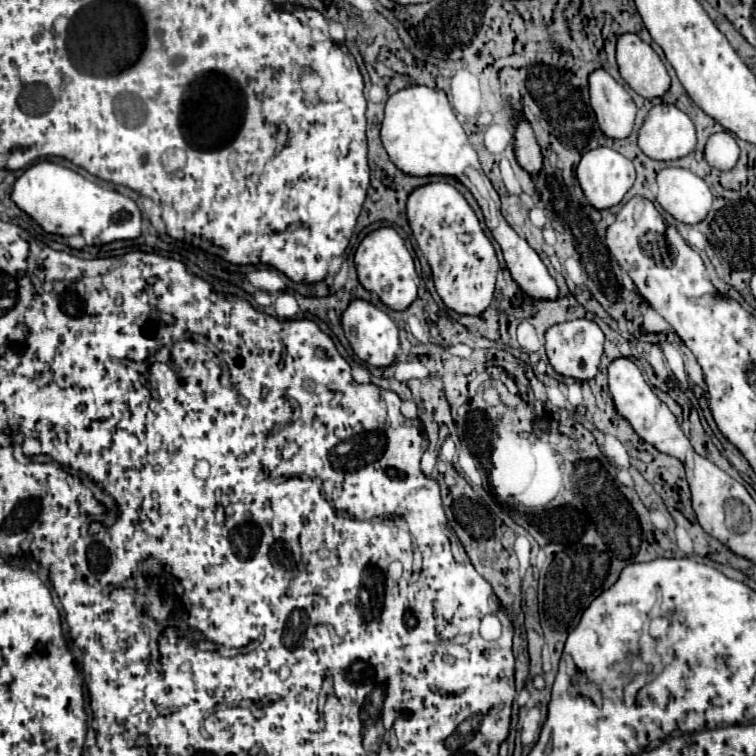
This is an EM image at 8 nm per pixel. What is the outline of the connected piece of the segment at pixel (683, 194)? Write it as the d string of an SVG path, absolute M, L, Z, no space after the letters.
M666 167L666 169L662 169L658 173L658 195L656 195L656 201L676 221L682 221L682 223L700 223L708 215L708 211L710 211L712 193L706 191L704 179L700 179L692 171L680 169L680 167Z

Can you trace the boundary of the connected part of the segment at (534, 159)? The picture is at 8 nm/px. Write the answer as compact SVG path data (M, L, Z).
M524 119L518 121L518 127L516 127L516 159L530 175L538 173L538 167L542 167L540 147L534 139L530 123L526 123Z

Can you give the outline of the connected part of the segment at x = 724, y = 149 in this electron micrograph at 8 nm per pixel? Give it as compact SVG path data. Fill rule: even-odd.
M728 131L714 133L708 139L708 143L706 143L704 159L714 169L720 169L720 171L732 169L736 165L736 161L738 161L738 145L736 145L736 139Z

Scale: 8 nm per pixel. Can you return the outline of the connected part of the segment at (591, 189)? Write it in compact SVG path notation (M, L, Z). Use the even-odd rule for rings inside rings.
M610 147L592 149L586 155L582 155L578 163L578 181L582 185L582 191L588 203L600 211L618 205L622 197L628 193L628 189L634 185L634 179L636 179L636 171L634 171L632 161Z

